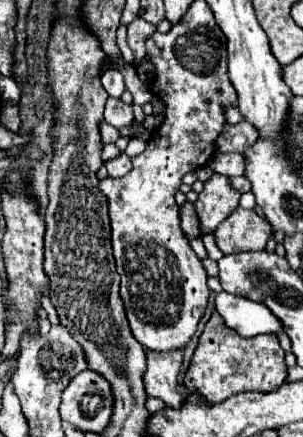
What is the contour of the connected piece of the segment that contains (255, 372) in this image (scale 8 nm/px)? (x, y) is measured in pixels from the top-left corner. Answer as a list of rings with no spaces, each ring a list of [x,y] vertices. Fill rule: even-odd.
[[[213,312],[203,334],[199,336],[199,346],[191,358],[189,370],[185,374],[185,386],[189,392],[199,392],[207,402],[217,404],[233,394],[241,392],[273,392],[287,378],[285,352],[279,346],[277,334],[263,334],[255,338],[241,338],[235,330],[225,326],[223,318]]]

